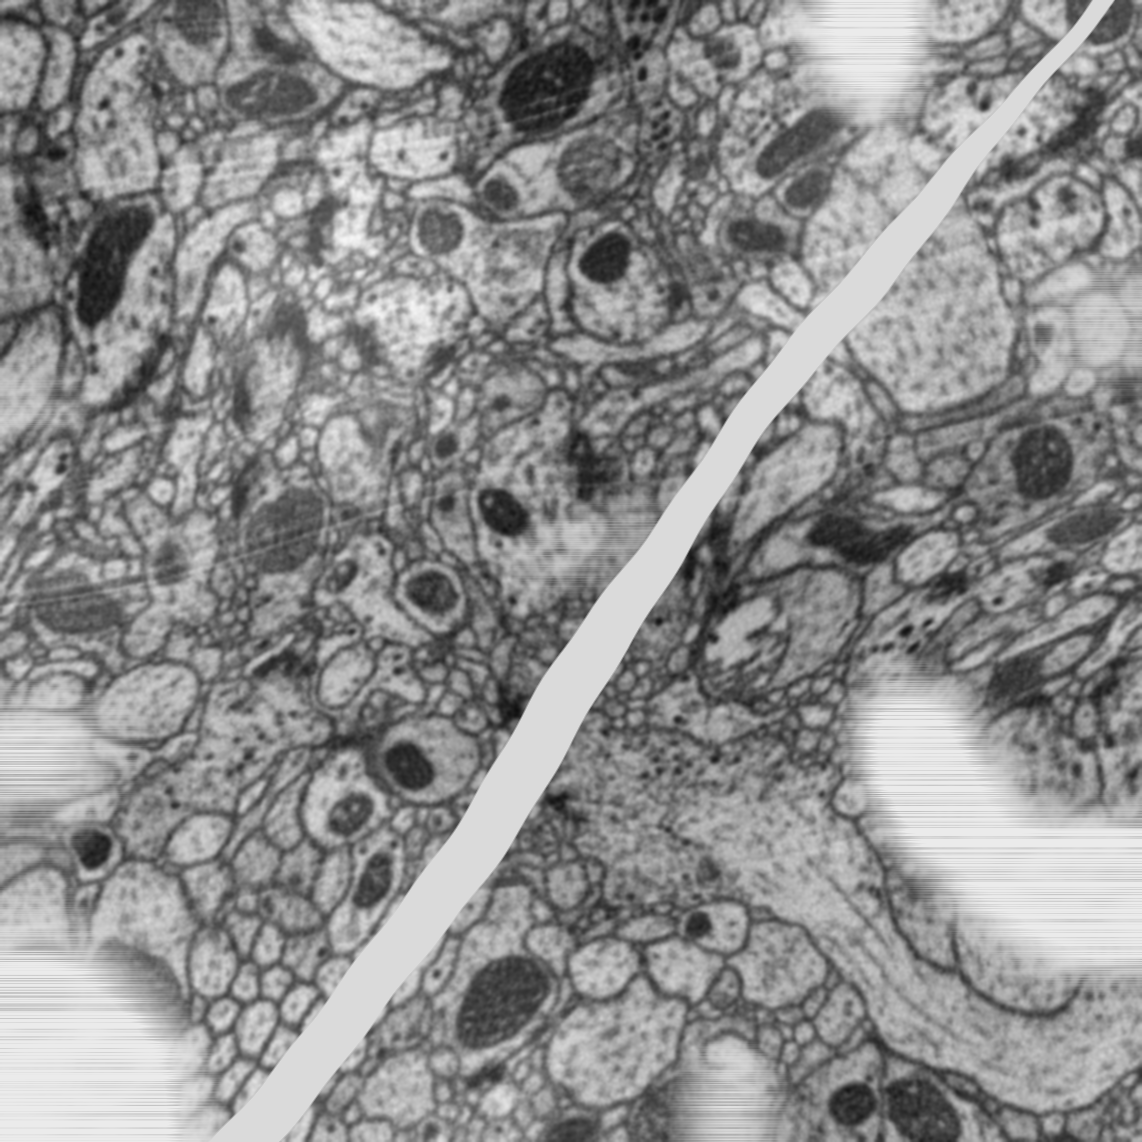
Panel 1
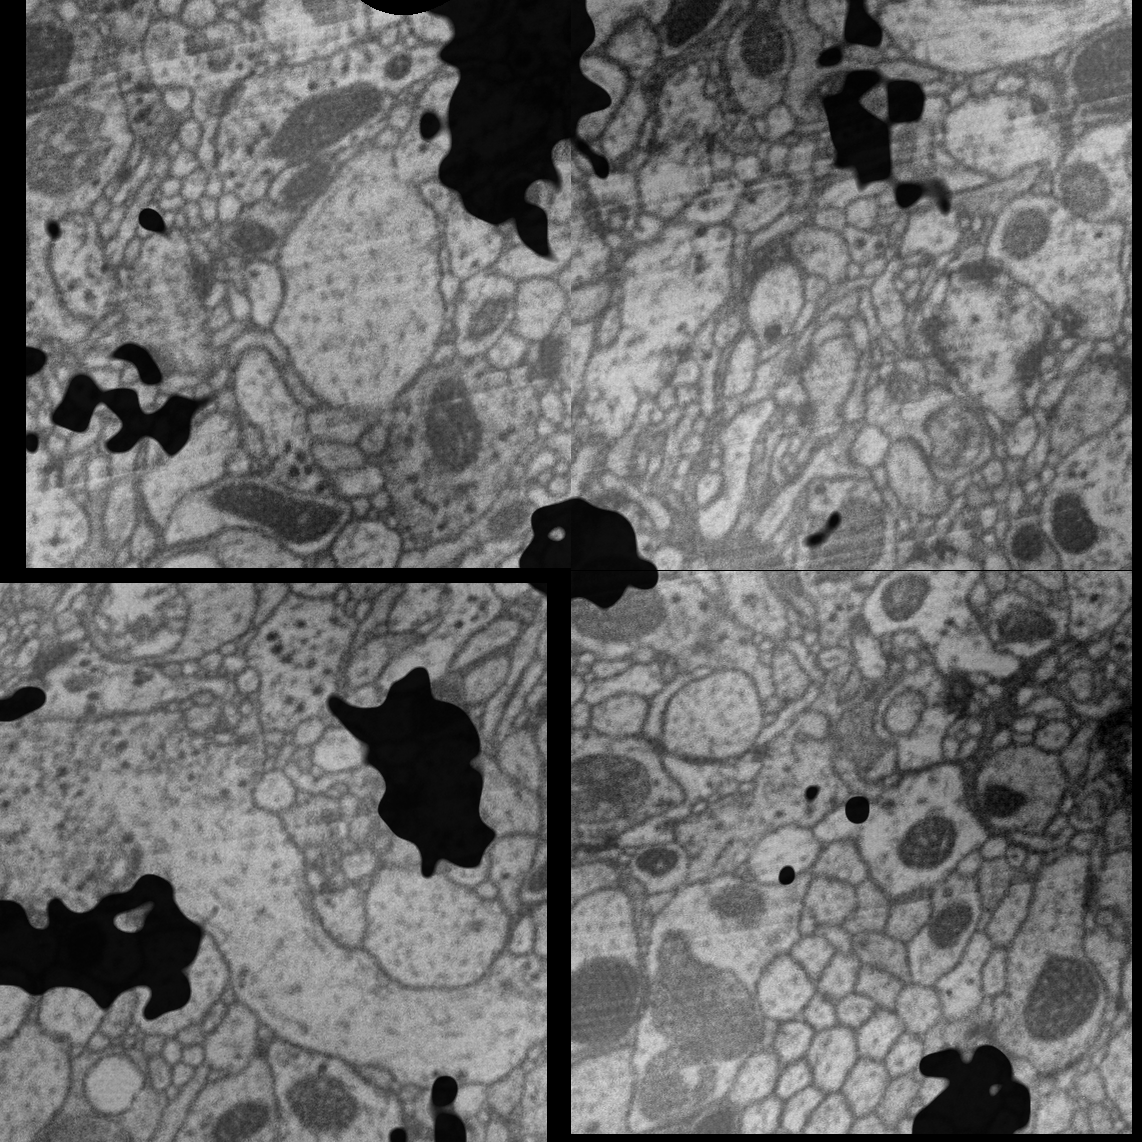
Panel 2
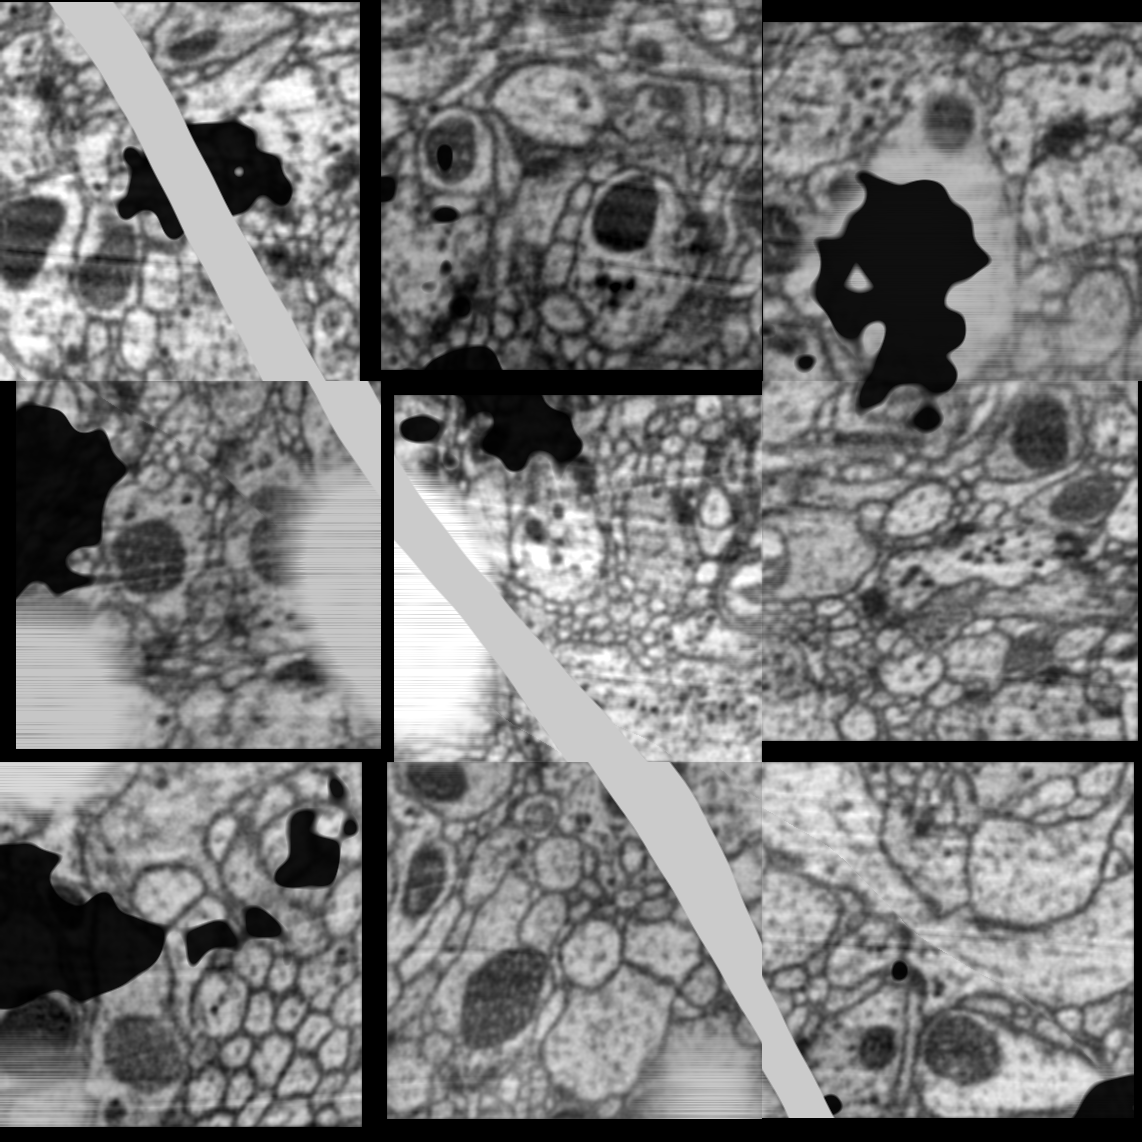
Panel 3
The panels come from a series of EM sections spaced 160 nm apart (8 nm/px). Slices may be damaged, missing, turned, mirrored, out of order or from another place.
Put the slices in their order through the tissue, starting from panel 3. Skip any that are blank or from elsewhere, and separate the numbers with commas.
3, 1, 2

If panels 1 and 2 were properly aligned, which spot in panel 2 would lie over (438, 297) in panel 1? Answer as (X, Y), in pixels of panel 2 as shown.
(1014, 298)

